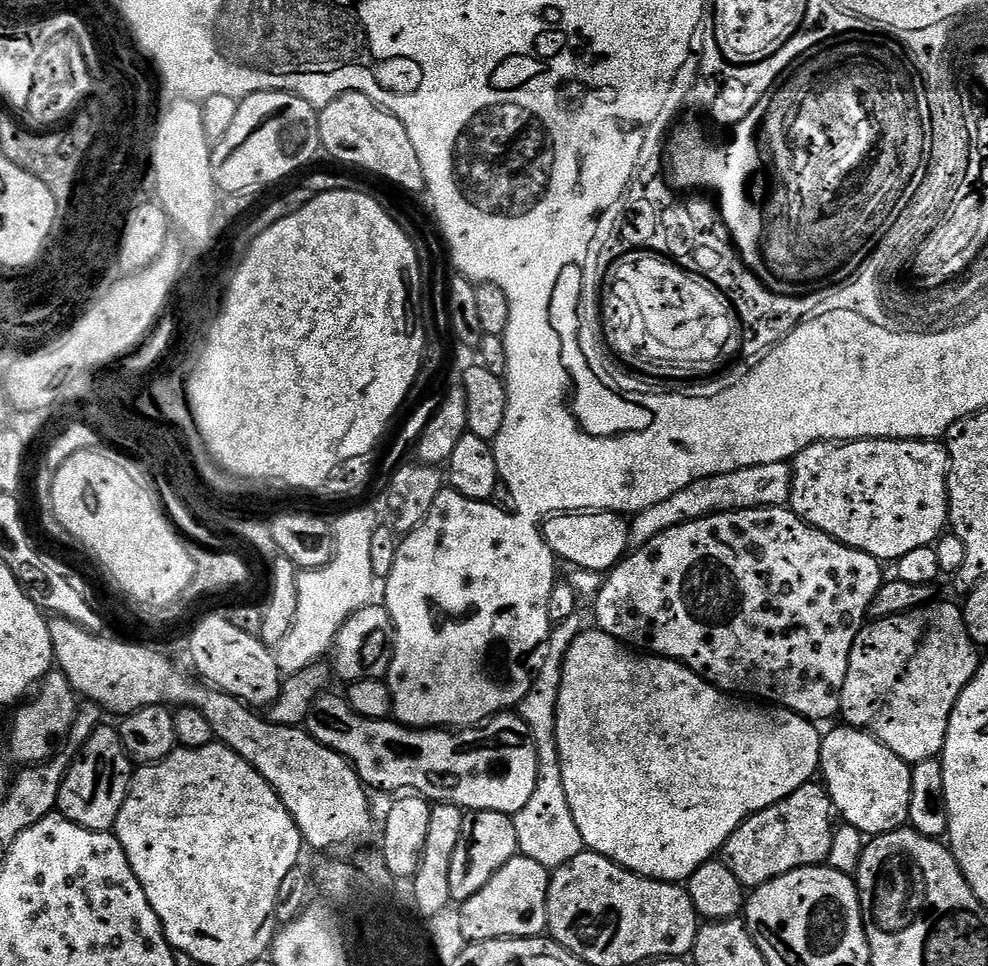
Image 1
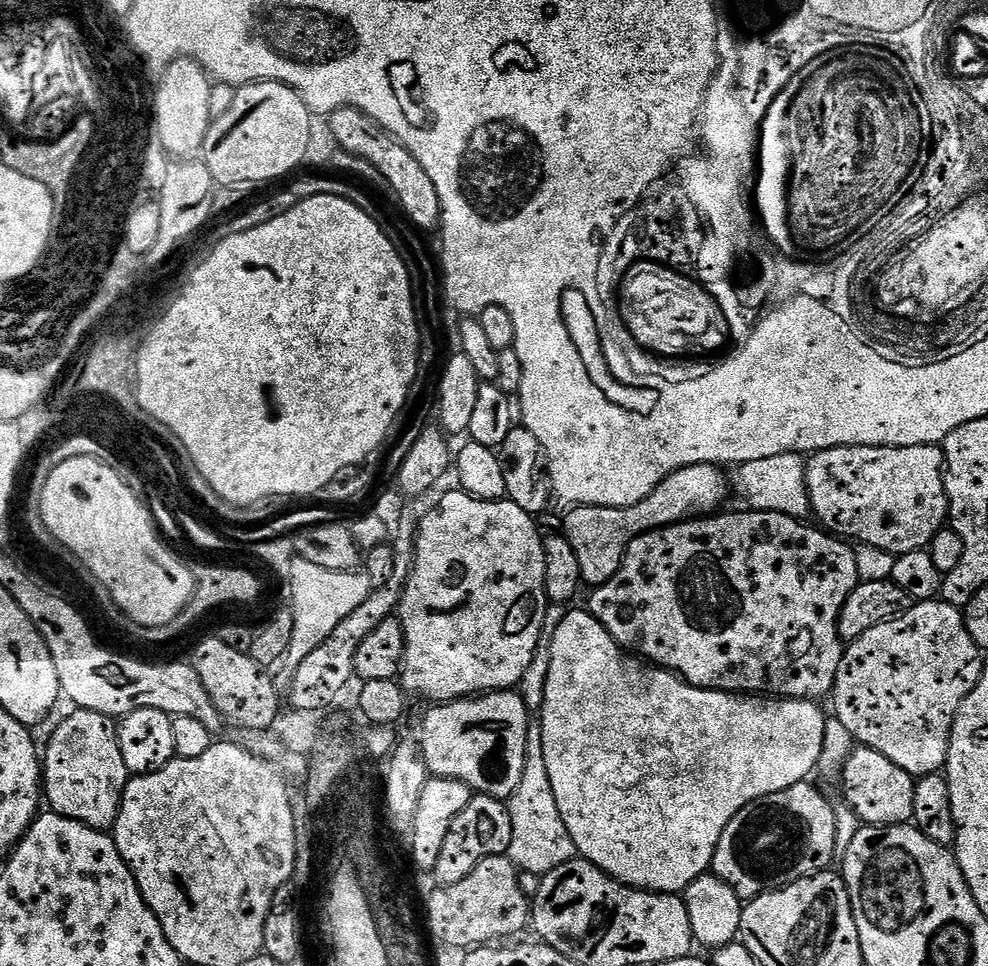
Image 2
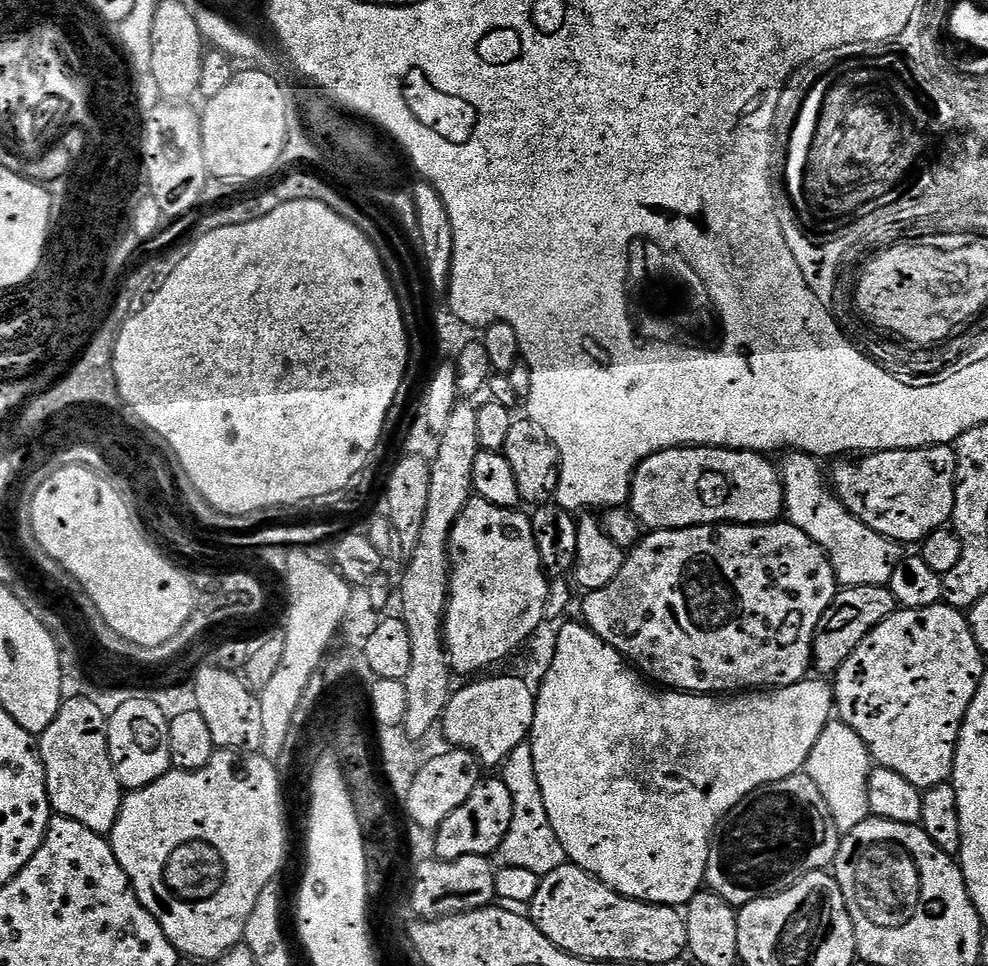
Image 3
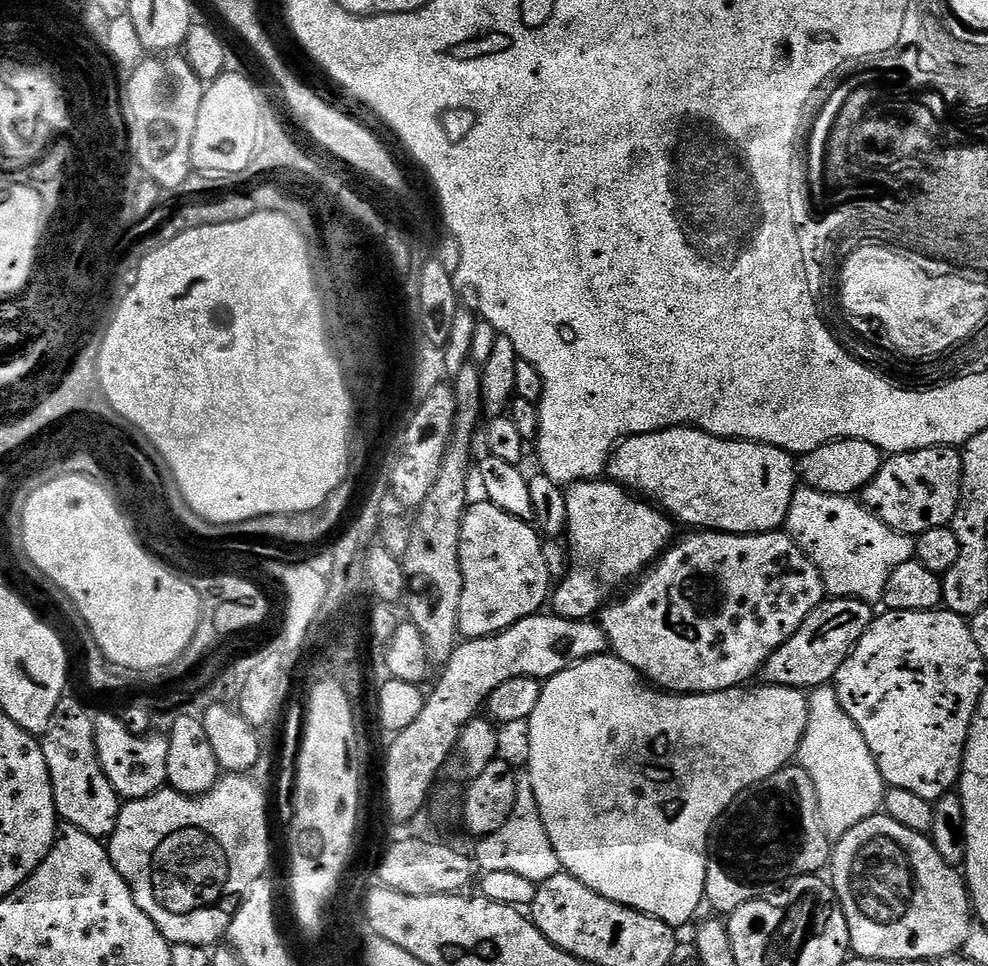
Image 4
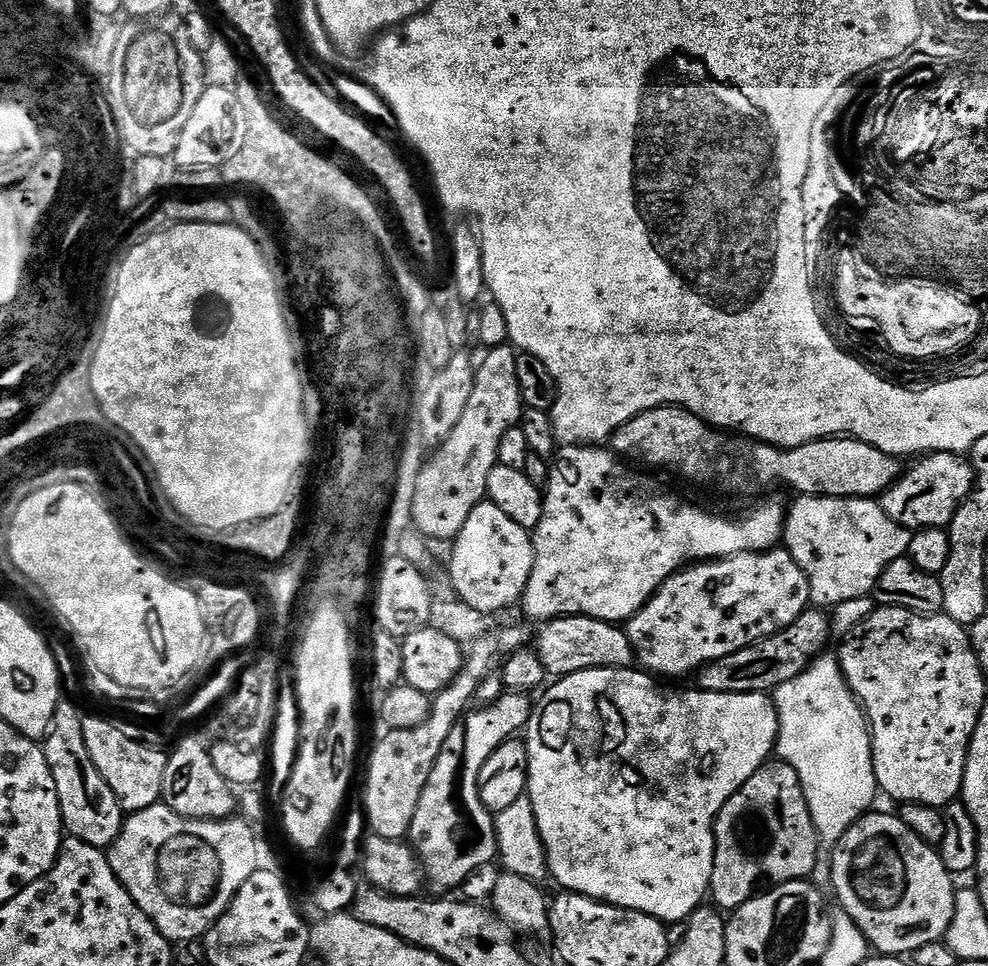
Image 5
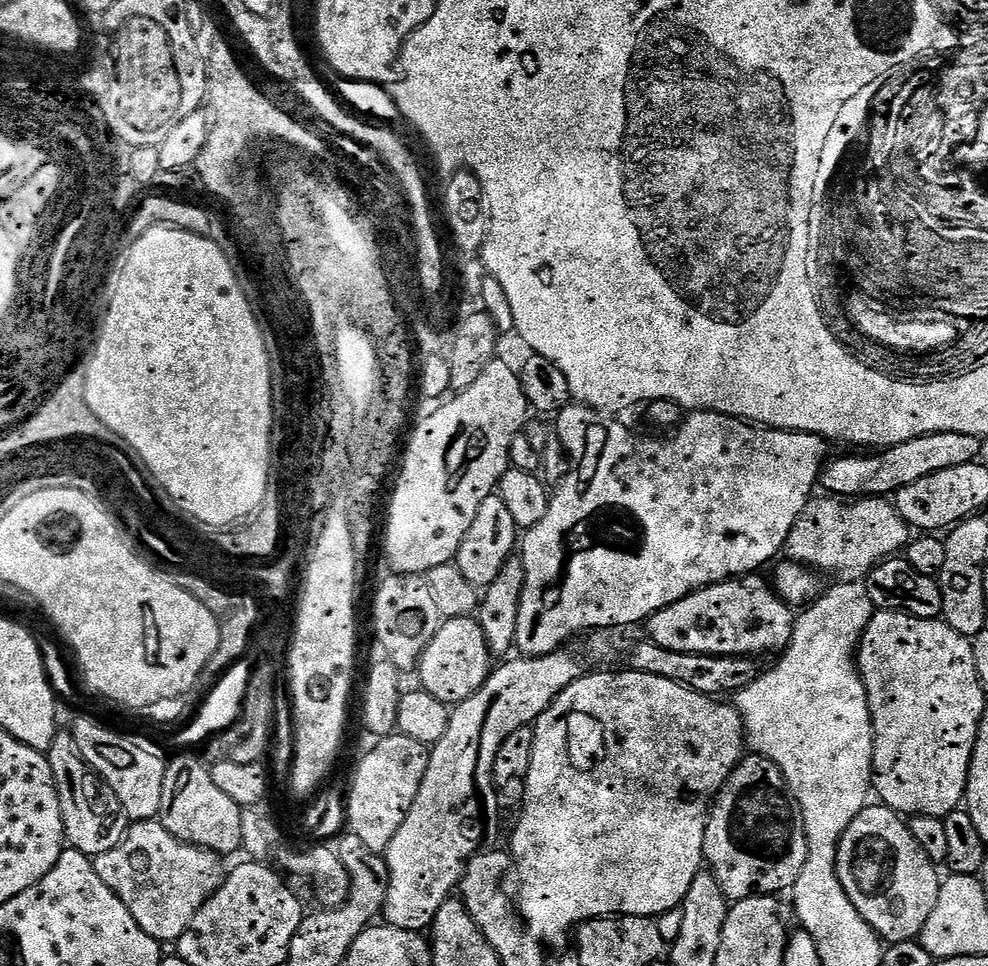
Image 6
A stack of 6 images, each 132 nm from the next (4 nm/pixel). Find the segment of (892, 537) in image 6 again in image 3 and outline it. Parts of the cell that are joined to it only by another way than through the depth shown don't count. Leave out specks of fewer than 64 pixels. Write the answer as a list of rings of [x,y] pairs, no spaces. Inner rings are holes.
[[[789,451],[784,461],[779,461],[780,480],[784,484],[784,512],[786,513],[787,523],[798,526],[830,558],[834,566],[836,583],[841,589],[853,588],[854,586],[878,586],[879,584],[888,585],[894,570],[900,565],[902,559],[901,545],[896,541],[870,530],[870,526],[863,524],[850,510],[846,510],[843,502],[836,499],[826,483],[826,476],[820,473],[821,461],[808,452]]]

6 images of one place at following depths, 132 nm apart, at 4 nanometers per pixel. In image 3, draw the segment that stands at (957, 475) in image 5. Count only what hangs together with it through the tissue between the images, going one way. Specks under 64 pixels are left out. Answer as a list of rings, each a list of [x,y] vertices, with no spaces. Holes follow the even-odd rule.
[[[949,445],[873,452],[833,464],[836,465],[832,468],[832,476],[830,472],[830,484],[836,499],[844,503],[854,518],[870,526],[870,530],[901,546],[919,545],[931,532],[945,527],[952,519],[956,454]]]

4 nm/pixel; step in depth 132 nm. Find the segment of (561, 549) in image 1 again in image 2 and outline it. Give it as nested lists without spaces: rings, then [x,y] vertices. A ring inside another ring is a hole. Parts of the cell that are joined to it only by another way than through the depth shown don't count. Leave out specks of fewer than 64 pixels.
[[[699,464],[698,466],[686,466],[682,470],[674,470],[664,479],[659,486],[642,502],[634,502],[634,506],[625,508],[593,508],[591,506],[576,506],[564,520],[562,534],[574,546],[574,554],[578,557],[578,566],[582,570],[582,581],[585,585],[599,586],[604,584],[620,568],[620,563],[624,561],[626,550],[634,538],[642,534],[652,532],[656,528],[668,528],[672,524],[679,524],[689,518],[703,518],[717,510],[725,507],[724,499],[730,496],[730,480],[726,475],[725,469],[715,464]]]

